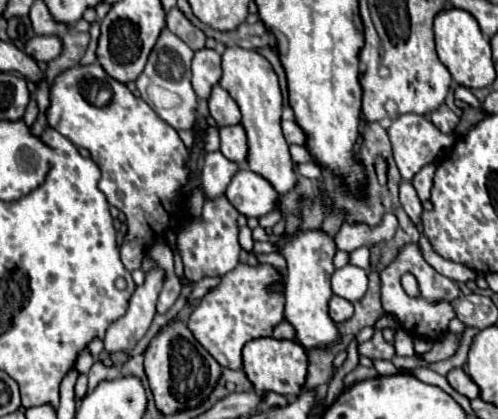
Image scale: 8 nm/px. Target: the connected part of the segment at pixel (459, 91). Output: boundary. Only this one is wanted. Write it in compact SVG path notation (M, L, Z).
M457 86L454 92L455 99L464 101L473 108L481 108L482 103L475 97L471 90L463 86Z

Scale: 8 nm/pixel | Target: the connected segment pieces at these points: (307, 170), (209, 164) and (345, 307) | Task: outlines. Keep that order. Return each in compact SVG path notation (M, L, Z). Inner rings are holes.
M304 163L304 165L298 165L298 173L302 177L308 177L308 179L320 179L322 177L322 167L318 163Z
M220 151L208 153L204 159L204 169L202 169L204 195L208 199L222 197L226 193L230 179L238 173L238 169L240 169L240 165L228 161Z
M332 297L330 299L330 319L334 319L334 323L344 323L354 315L352 303L342 299L342 297Z

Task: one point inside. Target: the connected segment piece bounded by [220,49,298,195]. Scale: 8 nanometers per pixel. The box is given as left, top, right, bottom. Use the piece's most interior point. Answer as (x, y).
(246, 75)

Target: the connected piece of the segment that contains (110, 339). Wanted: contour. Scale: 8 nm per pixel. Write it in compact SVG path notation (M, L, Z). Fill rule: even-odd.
M160 265L146 271L146 281L134 289L126 313L108 327L104 337L106 351L130 351L144 337L156 315L156 299L164 285L164 277L166 271Z

